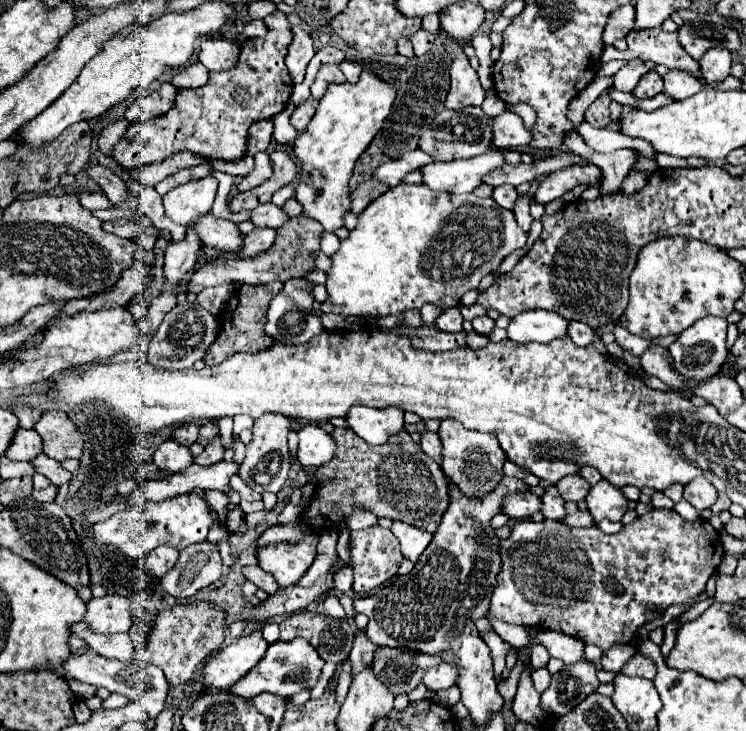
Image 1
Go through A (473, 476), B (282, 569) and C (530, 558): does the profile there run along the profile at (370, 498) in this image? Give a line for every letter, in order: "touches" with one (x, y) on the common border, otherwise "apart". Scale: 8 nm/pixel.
A: touches (443, 471)
B: touches (288, 542)
C: apart

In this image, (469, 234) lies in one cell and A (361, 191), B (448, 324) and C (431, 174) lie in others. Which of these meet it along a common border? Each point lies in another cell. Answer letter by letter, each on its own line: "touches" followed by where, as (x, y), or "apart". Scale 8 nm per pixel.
A: touches (373, 200)
B: touches (450, 307)
C: touches (445, 191)

